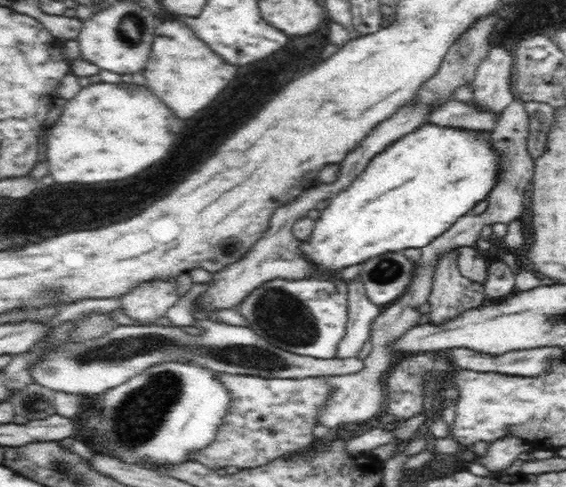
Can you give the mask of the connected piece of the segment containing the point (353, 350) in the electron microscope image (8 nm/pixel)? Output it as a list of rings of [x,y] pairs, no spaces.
[[[360,274],[347,282],[347,323],[344,339],[337,347],[336,357],[357,357],[371,332],[371,323],[382,312],[382,308],[366,296]]]

